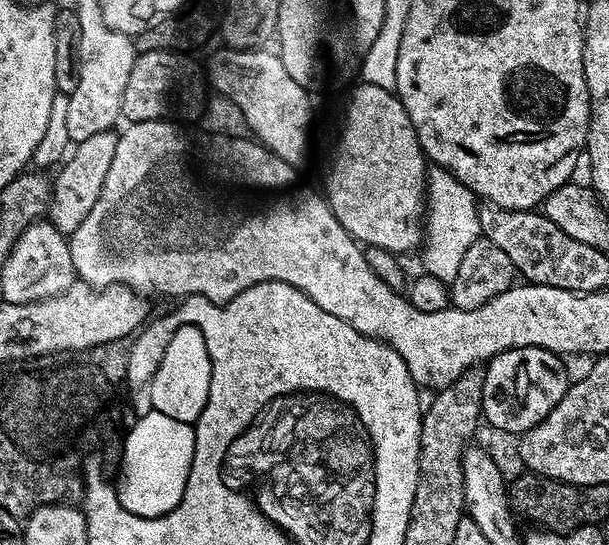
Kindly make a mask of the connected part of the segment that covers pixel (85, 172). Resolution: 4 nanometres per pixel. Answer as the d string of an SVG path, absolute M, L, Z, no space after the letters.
M114 129L97 132L97 136L89 136L89 140L81 140L74 147L75 151L72 152L71 159L60 168L59 175L54 175L49 219L51 218L52 224L63 233L63 236L71 235L79 227L81 220L89 216L93 204L97 204L97 196L105 184L105 176L109 176L109 164L113 164L113 155L117 152L118 140L119 134Z

